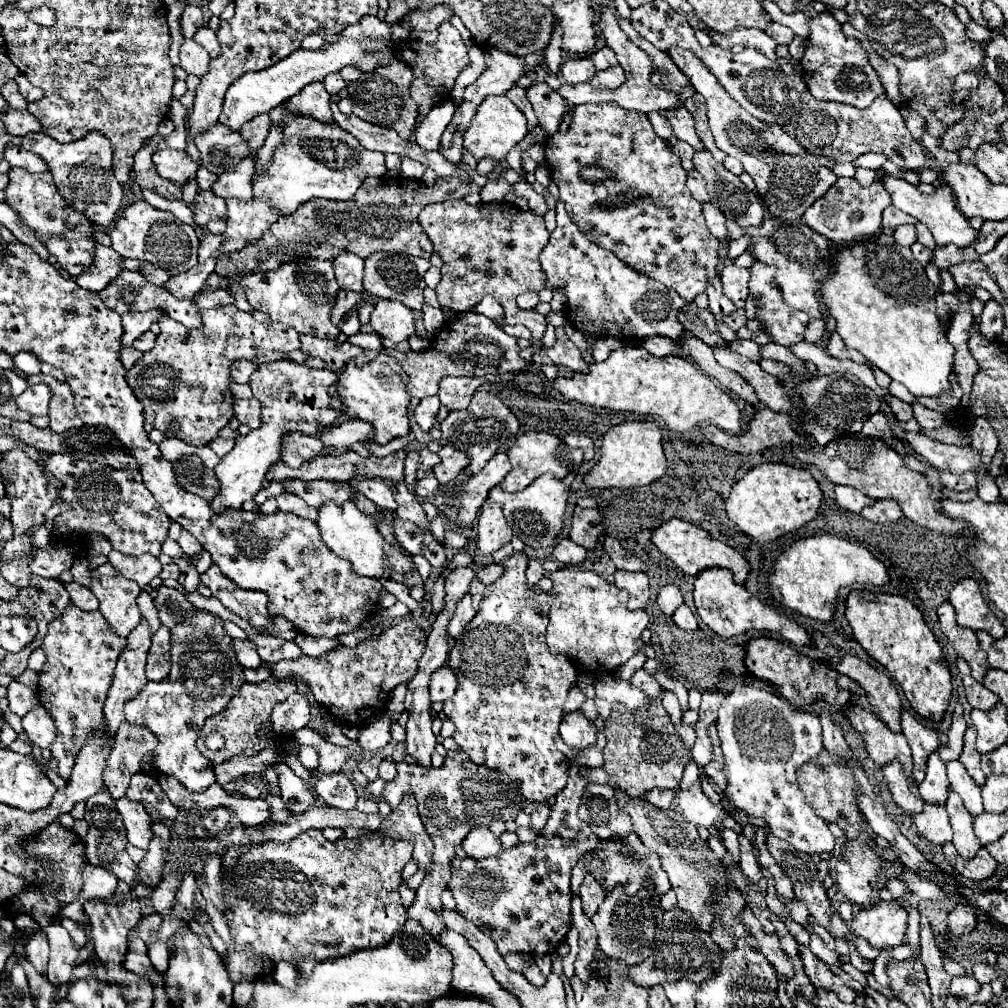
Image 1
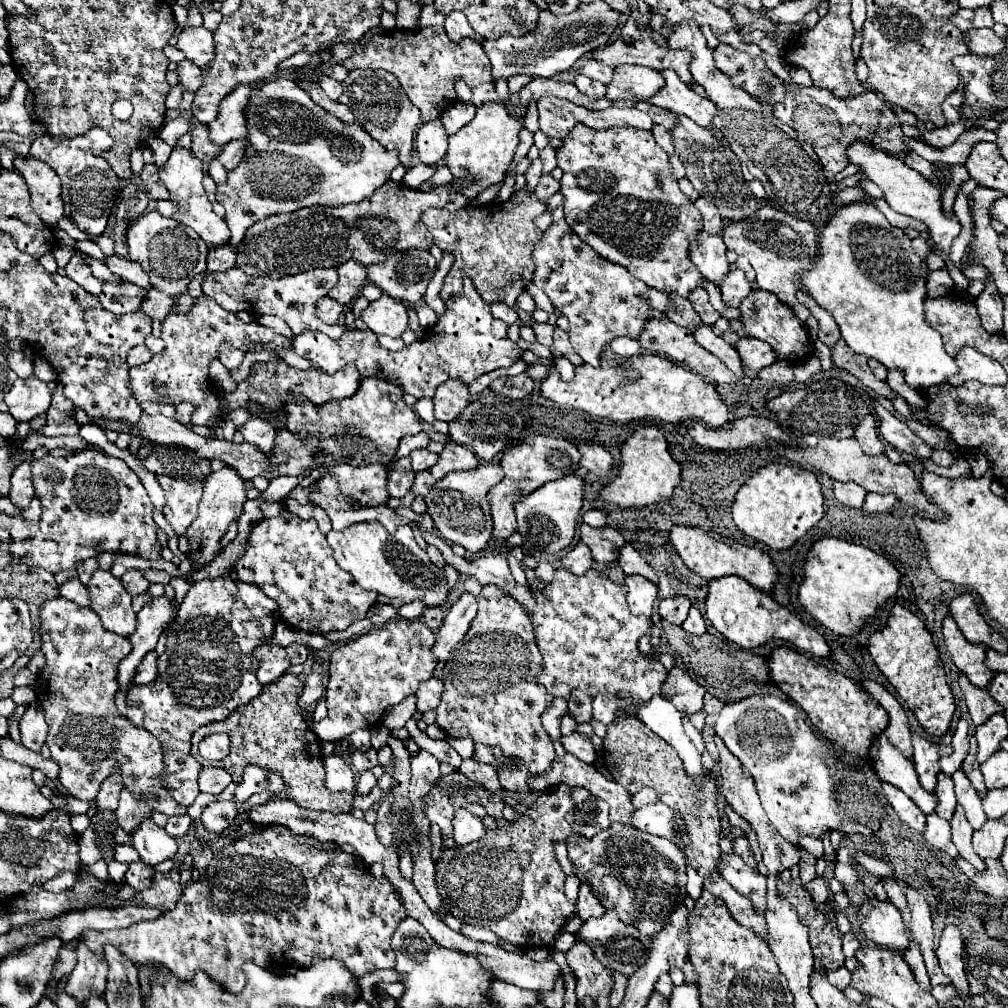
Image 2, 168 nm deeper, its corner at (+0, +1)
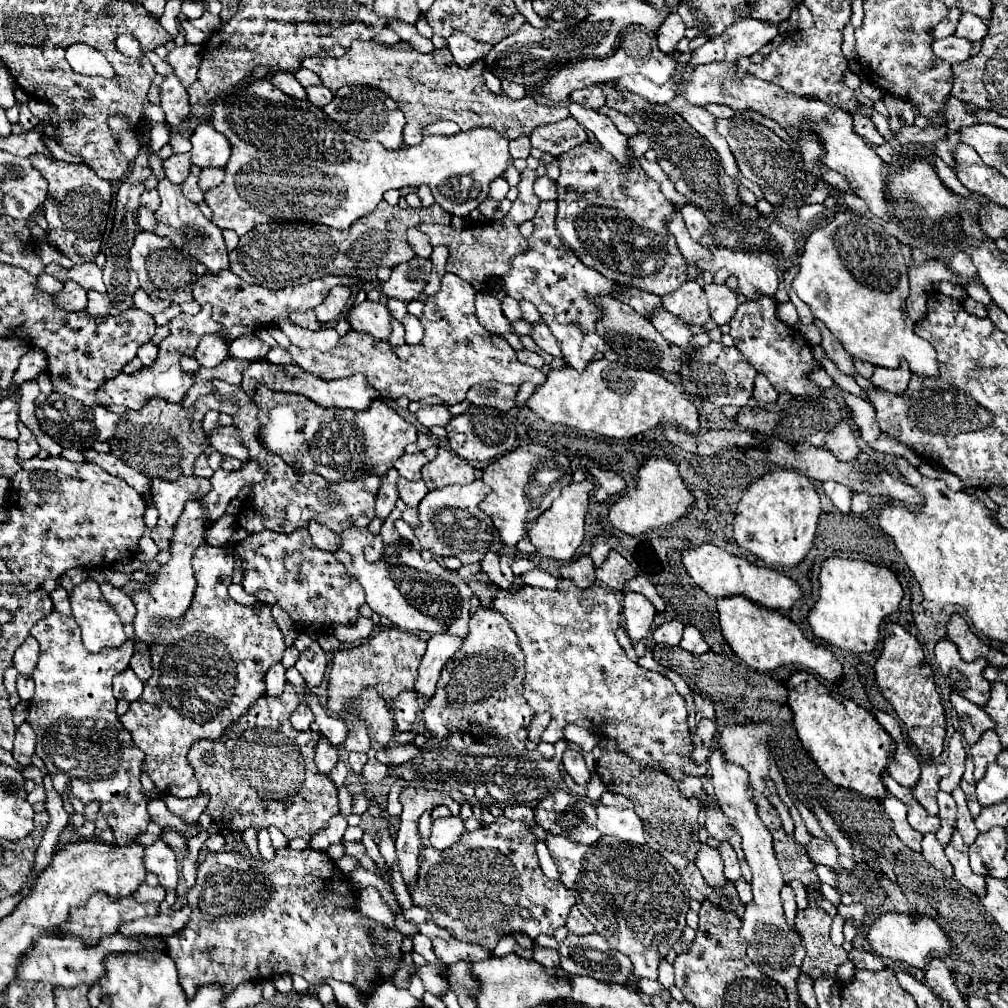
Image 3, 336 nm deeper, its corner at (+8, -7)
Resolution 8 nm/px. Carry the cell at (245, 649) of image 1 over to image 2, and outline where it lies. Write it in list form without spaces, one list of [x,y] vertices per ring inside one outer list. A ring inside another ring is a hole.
[[[258,646],[252,654],[252,664],[256,666],[256,678],[262,684],[274,682],[290,666],[288,654],[282,646]]]

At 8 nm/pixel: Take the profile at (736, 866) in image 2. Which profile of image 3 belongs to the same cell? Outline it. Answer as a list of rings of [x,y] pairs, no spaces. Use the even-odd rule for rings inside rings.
[[[700,844],[700,852],[698,852],[694,864],[712,888],[720,888],[728,882],[724,878],[724,872],[722,872],[724,864],[720,862],[720,854],[716,848],[710,848],[708,844]]]

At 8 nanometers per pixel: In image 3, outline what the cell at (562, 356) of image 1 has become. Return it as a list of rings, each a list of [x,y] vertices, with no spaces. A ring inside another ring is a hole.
[[[542,322],[532,326],[530,338],[532,338],[544,352],[548,352],[548,354],[552,354],[552,356],[560,356],[560,348],[558,348],[556,338],[552,338],[552,332],[550,332],[548,326],[544,326]]]

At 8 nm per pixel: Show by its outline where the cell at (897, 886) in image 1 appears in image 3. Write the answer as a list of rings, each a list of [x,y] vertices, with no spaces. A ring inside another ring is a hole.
[[[840,903],[837,907],[837,913],[841,915],[845,921],[852,922],[855,926],[860,927],[864,923],[866,909],[861,903],[854,903],[850,906]]]

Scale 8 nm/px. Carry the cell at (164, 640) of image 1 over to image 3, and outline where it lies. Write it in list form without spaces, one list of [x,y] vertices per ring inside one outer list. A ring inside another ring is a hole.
[[[124,670],[114,678],[114,696],[118,700],[128,700],[134,702],[142,694],[142,682],[134,674],[134,670]]]

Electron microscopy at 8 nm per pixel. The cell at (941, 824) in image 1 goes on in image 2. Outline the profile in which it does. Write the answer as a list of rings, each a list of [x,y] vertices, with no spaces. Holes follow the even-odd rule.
[[[928,814],[928,816],[926,816],[924,838],[926,838],[932,846],[936,846],[936,848],[944,850],[946,854],[950,854],[952,858],[958,856],[958,850],[956,850],[956,846],[954,846],[952,840],[950,840],[950,822],[948,822],[948,820],[944,820],[944,818],[936,816],[936,814]]]

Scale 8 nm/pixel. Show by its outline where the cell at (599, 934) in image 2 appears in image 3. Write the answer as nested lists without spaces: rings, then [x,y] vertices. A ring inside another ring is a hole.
[[[568,934],[558,948],[558,954],[564,972],[576,976],[590,976],[600,982],[626,984],[632,972],[630,958],[616,950],[610,950],[608,942],[600,934]]]

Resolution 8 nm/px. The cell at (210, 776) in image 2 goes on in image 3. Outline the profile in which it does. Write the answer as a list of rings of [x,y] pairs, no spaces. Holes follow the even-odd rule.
[[[200,794],[200,796],[192,798],[192,800],[180,800],[180,798],[176,798],[176,796],[162,796],[162,800],[166,802],[168,810],[170,810],[174,816],[182,818],[182,822],[184,822],[186,826],[196,824],[198,818],[200,818],[200,814],[204,812],[204,808],[206,808],[206,804],[208,804],[208,800],[204,798],[204,794]]]

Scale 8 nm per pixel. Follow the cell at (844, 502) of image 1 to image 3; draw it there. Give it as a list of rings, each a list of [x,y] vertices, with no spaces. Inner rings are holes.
[[[824,482],[822,484],[826,496],[832,500],[832,504],[840,510],[840,512],[850,512],[850,498],[852,498],[852,492],[842,486],[842,484],[836,484],[836,482]]]

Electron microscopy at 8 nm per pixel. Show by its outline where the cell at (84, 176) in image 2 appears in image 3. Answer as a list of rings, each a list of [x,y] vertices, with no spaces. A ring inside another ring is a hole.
[[[42,154],[30,156],[32,166],[48,182],[48,198],[44,202],[46,220],[48,220],[48,242],[68,256],[74,264],[92,262],[102,244],[102,232],[108,224],[112,184],[98,178],[96,172],[86,164],[66,164],[66,162],[48,162]]]

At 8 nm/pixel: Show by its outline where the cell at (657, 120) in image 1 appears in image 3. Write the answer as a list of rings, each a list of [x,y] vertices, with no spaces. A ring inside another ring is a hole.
[[[566,118],[556,124],[538,126],[530,134],[530,140],[532,140],[532,148],[538,148],[540,152],[548,152],[552,156],[560,156],[570,148],[584,144],[586,132],[576,120]]]

